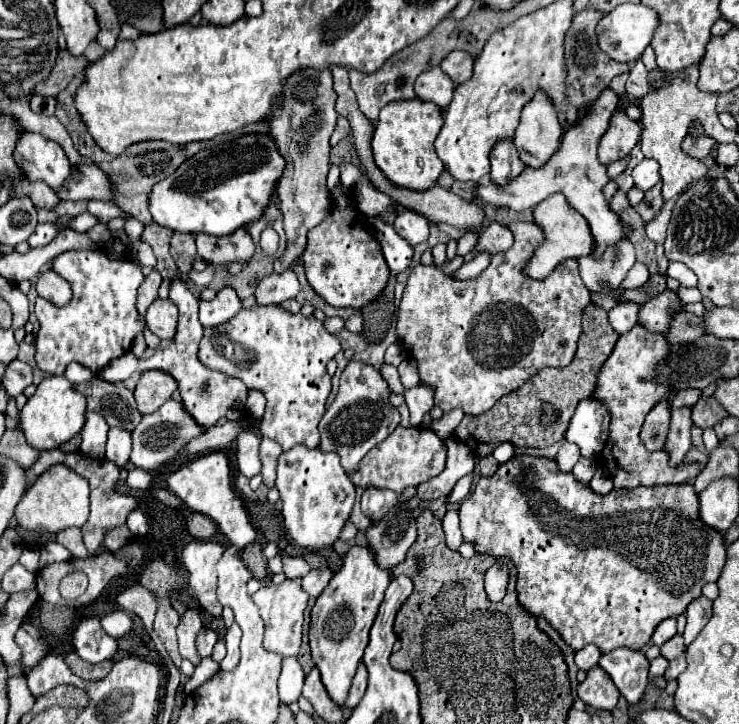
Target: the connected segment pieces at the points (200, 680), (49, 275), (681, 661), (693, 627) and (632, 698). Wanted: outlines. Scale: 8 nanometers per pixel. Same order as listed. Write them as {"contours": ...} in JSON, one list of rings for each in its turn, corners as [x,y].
{"contours":[[[[211,657],[201,659],[201,663],[195,667],[195,673],[191,675],[191,679],[185,683],[185,693],[193,693],[197,687],[201,687],[207,679],[211,679],[215,673],[219,671],[219,663],[215,663]]],[[[45,271],[39,275],[37,293],[53,305],[67,305],[71,301],[71,285],[61,275],[55,275],[55,271]]],[[[679,655],[677,659],[669,661],[669,667],[665,671],[665,679],[677,679],[677,675],[683,671],[685,667],[685,655]]],[[[701,595],[693,603],[689,603],[685,615],[687,615],[687,625],[685,625],[683,639],[685,639],[685,645],[689,645],[697,637],[697,633],[707,625],[711,617],[711,601]]],[[[629,647],[613,649],[601,655],[599,665],[611,675],[615,687],[627,699],[629,707],[641,703],[649,673],[649,661],[641,651],[633,651]]]]}

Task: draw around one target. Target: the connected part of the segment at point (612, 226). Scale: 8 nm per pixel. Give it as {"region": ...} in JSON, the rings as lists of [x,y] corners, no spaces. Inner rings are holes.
{"region":[[[607,87],[607,91],[603,91],[599,95],[599,99],[595,101],[587,119],[583,119],[579,123],[579,127],[575,125],[565,131],[559,151],[543,167],[539,167],[539,169],[527,167],[519,177],[513,179],[513,183],[507,183],[507,185],[483,181],[475,187],[475,193],[473,193],[475,201],[483,203],[483,205],[491,205],[495,209],[521,213],[525,209],[535,207],[539,201],[547,199],[553,193],[563,193],[567,197],[569,205],[575,207],[589,221],[591,233],[597,243],[593,255],[599,257],[607,245],[615,245],[617,241],[623,239],[621,227],[619,227],[619,215],[607,207],[607,201],[603,197],[603,187],[609,181],[607,167],[603,163],[599,163],[599,159],[597,159],[597,143],[599,143],[601,135],[605,133],[609,119],[613,115],[613,111],[617,109],[617,103],[619,103],[619,97],[615,95],[615,91],[611,91]]]}

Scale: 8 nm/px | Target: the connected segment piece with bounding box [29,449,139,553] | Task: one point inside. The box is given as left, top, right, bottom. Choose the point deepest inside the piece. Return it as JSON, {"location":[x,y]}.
{"location":[109,509]}

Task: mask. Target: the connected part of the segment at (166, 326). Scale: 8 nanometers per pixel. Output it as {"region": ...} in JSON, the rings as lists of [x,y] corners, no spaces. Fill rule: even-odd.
{"region":[[[153,301],[145,313],[147,327],[159,337],[159,339],[173,339],[177,333],[177,307],[167,301]]]}

